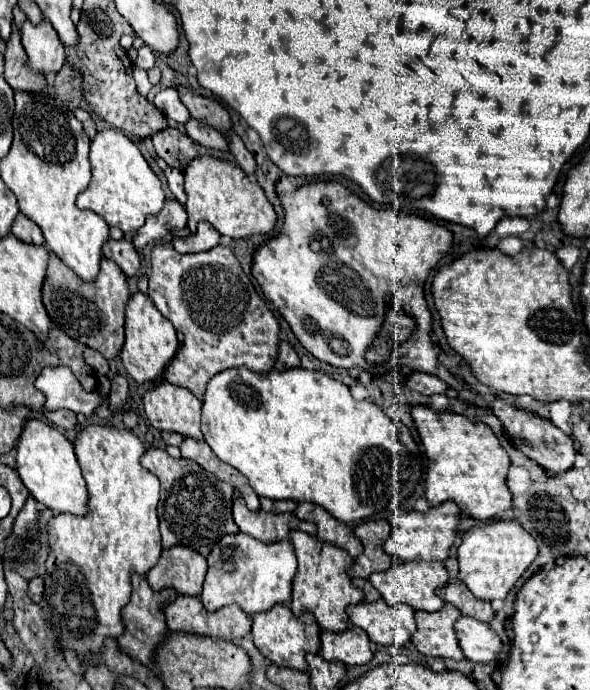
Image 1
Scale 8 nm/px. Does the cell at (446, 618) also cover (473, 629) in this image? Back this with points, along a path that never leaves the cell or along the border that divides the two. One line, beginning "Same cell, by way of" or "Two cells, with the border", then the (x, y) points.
Two cells, with the border (463, 615), (456, 622), (456, 624), (454, 624), (454, 630), (461, 651), (464, 653), (465, 659)

